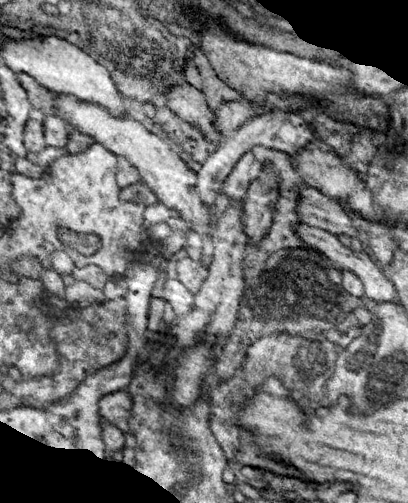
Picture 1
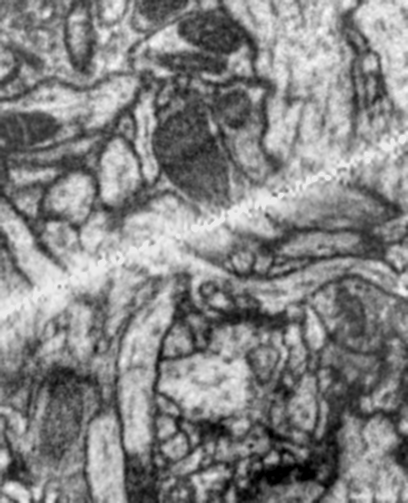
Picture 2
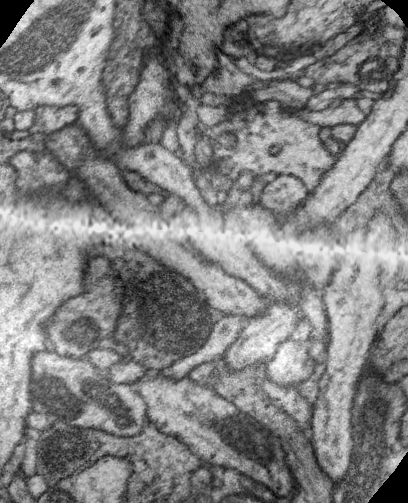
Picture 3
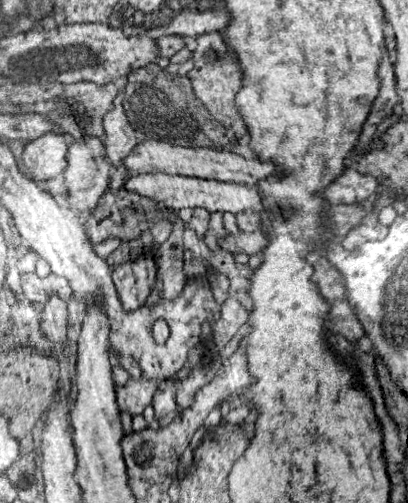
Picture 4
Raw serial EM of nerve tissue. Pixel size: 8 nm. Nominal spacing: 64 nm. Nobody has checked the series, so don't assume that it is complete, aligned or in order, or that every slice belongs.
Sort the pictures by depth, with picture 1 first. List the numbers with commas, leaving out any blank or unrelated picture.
1, 2, 3, 4

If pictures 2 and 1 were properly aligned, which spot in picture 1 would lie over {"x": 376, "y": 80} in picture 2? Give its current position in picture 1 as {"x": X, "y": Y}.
{"x": 278, "y": 496}

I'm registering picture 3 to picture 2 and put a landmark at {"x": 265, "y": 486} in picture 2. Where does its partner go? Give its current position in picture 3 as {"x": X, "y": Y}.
{"x": 292, "y": 45}

